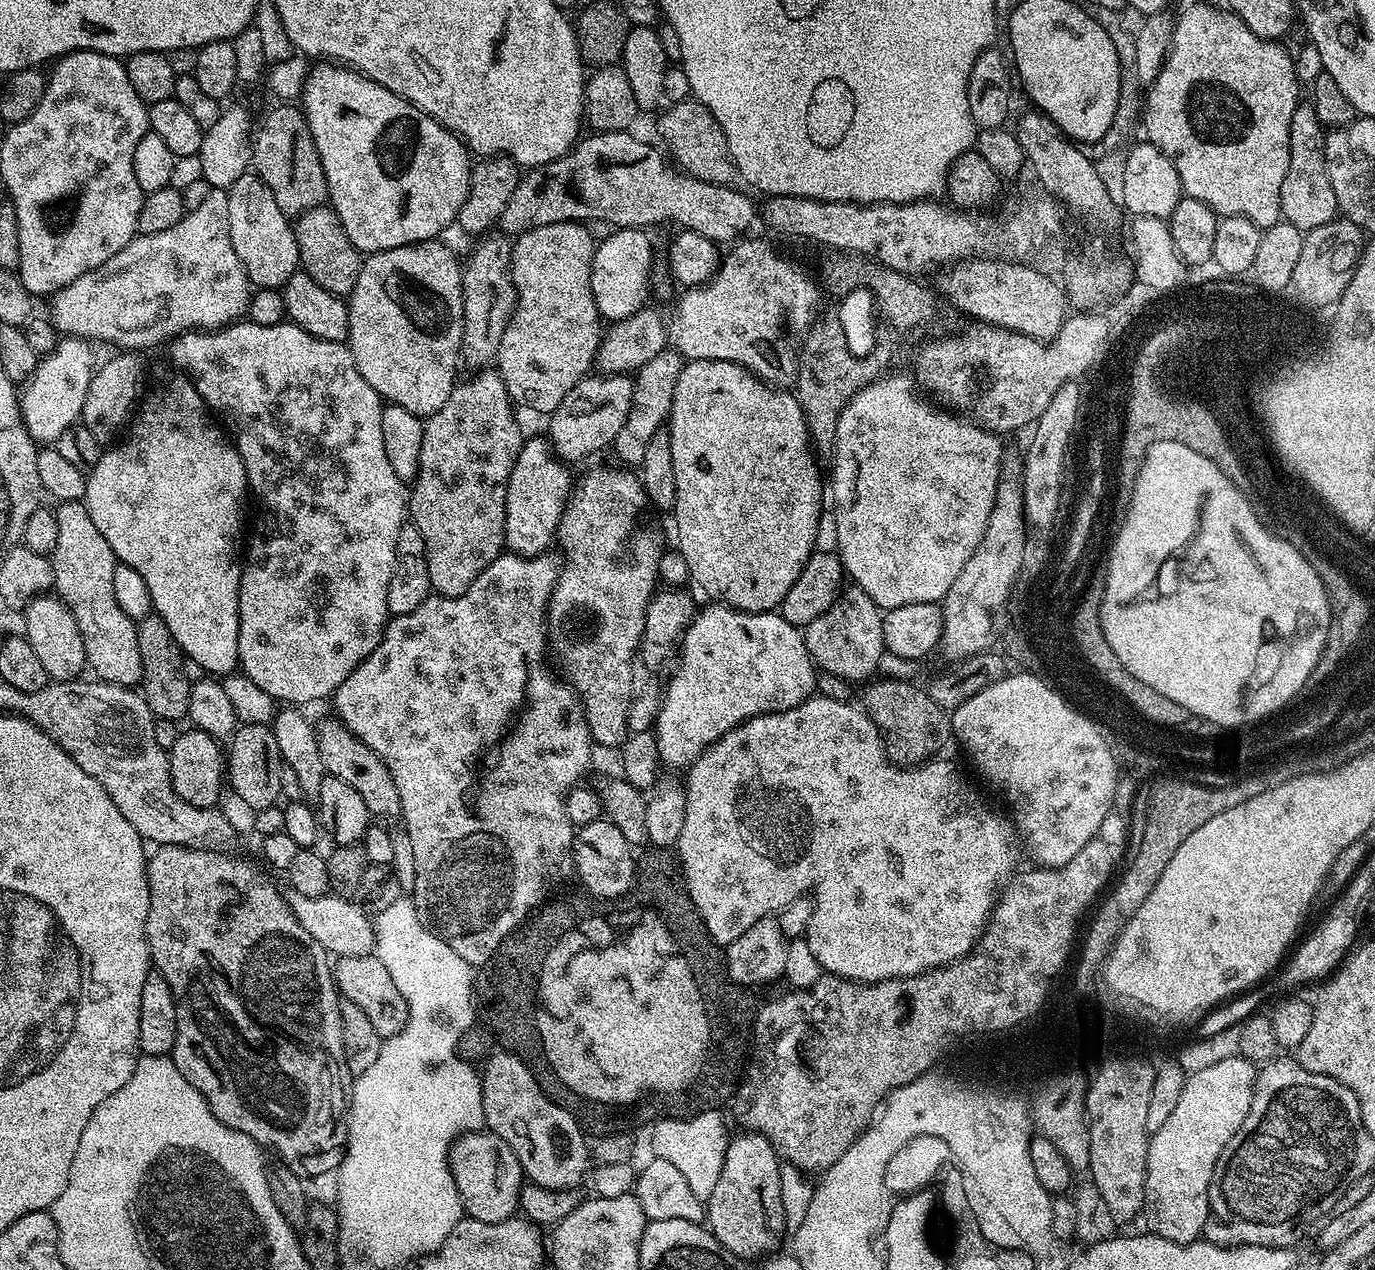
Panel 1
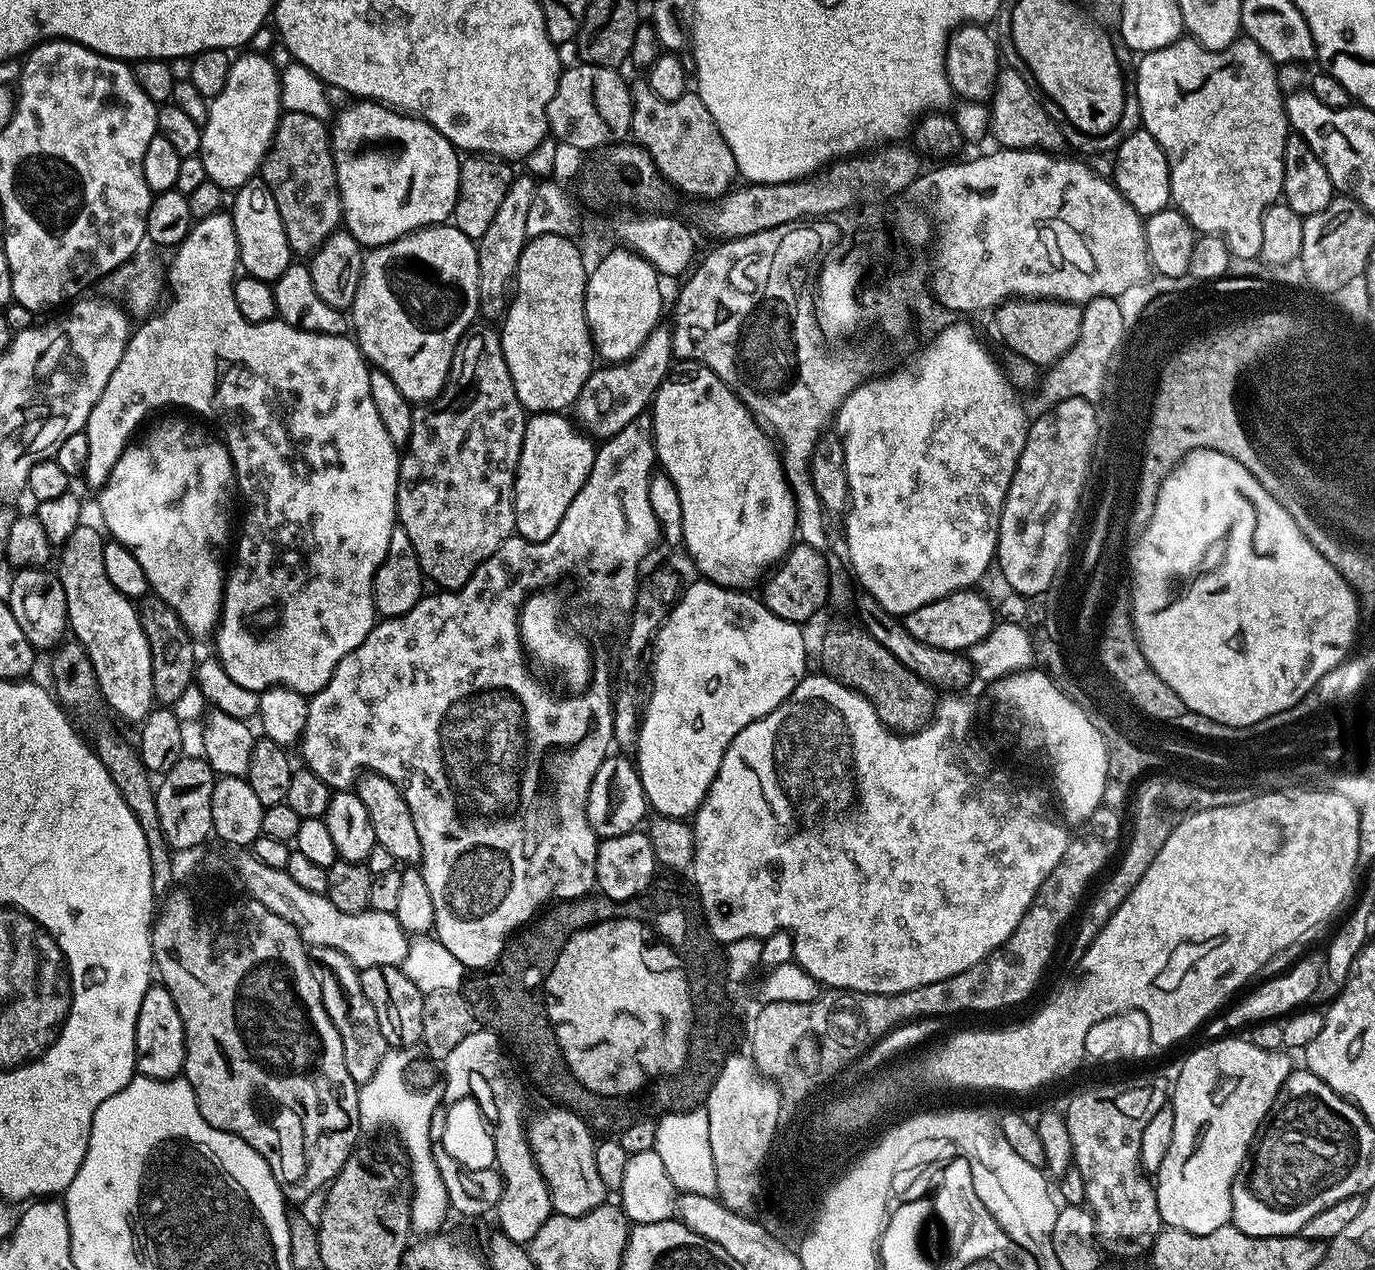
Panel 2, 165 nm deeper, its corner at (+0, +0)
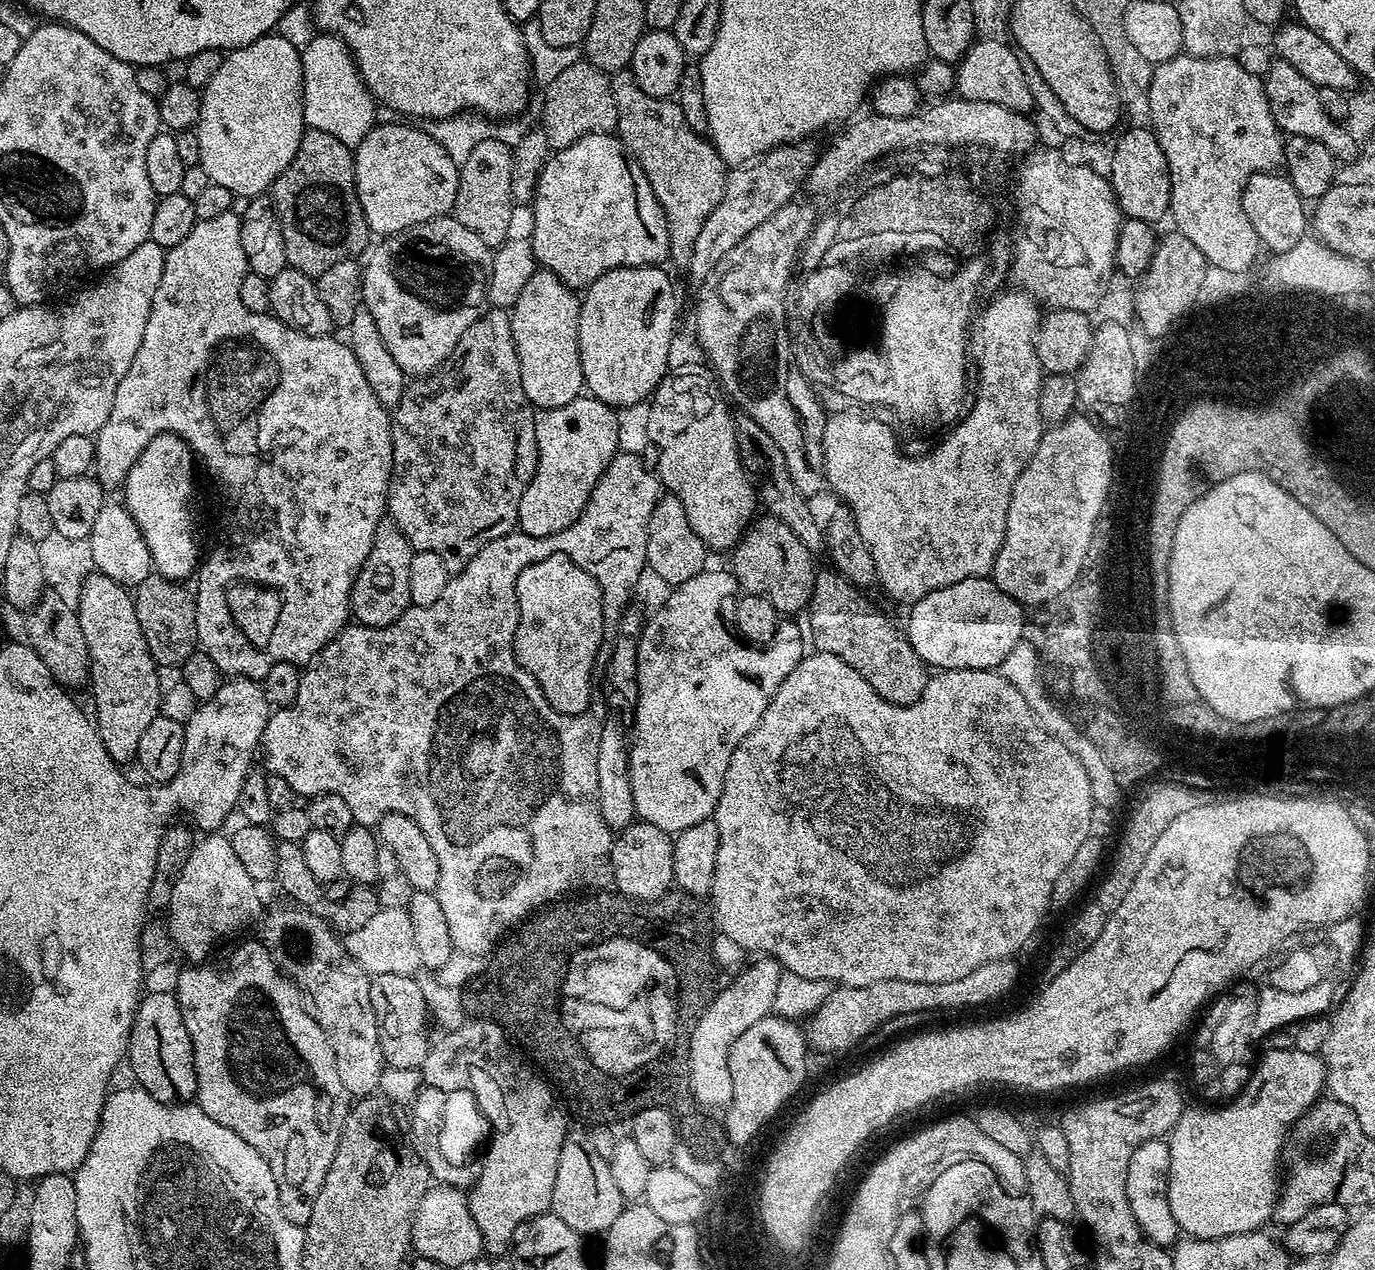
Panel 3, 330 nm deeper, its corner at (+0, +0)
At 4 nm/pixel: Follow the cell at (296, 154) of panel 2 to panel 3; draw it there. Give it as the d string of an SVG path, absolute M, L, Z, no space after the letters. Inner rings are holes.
M314 128L305 131L290 166L286 166L286 170L282 170L282 174L278 174L278 178L273 182L270 199L280 220L286 258L289 265L302 274L313 278L321 276L323 272L330 270L330 266L334 266L334 262L359 257L359 252L364 247L365 249L369 247L368 223L362 214L362 206L358 202L356 193L354 152L351 147L334 138L333 134Z

